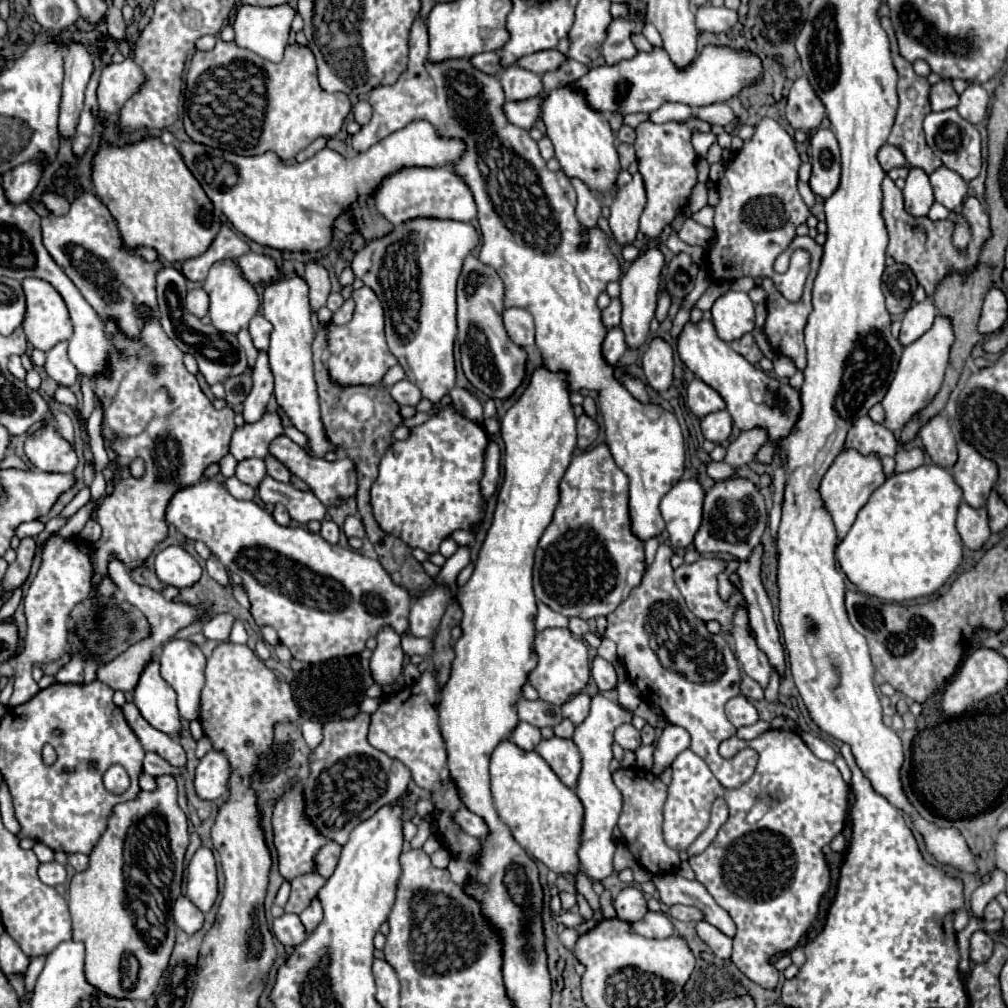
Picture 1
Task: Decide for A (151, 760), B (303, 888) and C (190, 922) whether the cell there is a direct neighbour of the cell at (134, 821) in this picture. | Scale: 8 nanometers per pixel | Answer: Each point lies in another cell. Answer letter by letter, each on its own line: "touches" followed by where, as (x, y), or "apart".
A: touches (164, 774)
B: apart
C: touches (172, 911)

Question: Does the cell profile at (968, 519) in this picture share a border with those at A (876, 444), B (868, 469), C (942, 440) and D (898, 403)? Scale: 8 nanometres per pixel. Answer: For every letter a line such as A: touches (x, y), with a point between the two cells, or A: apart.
A: apart
B: apart
C: apart
D: apart

